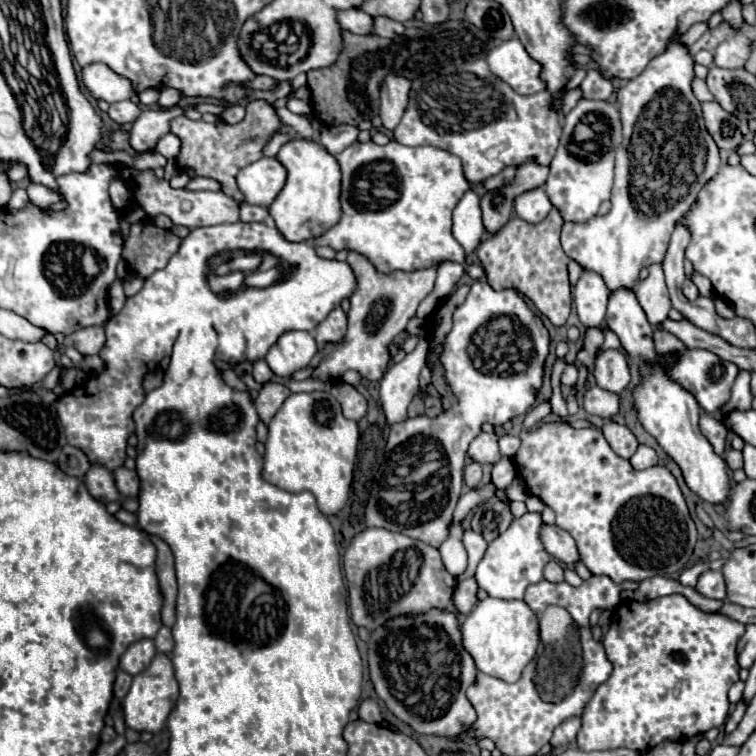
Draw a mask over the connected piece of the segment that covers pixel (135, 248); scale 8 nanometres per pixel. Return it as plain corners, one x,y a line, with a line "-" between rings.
139,222
131,226
129,240
125,242
123,256
129,266
143,278
151,276
155,270
167,266
169,258
177,252
181,240
169,230
157,228
155,224

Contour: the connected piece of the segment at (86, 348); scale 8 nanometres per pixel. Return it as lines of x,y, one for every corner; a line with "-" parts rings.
91,326
73,332
65,338
65,346
75,346
83,356
95,356
105,344
105,330
101,326

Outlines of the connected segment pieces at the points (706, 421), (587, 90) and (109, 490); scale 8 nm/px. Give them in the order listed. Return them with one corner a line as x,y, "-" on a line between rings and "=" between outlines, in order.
703,412
701,418
699,418
699,428
703,432
703,436
713,444
715,452
717,454
723,454
725,452
725,444
727,444
727,428
717,420
713,418
711,414
=
597,68
587,70
587,78
581,82
581,88
583,88
583,98
593,98
593,100
607,100
613,92
611,80
601,76
=
93,464
85,476
85,484
87,484
87,490
93,498
97,498
99,502
103,504
109,504
109,502
115,502
119,500
119,490
115,486
115,480
113,480
113,474
103,468
103,464

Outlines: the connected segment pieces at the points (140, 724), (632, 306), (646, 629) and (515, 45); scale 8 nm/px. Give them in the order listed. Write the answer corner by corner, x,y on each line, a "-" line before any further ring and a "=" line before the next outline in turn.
157,654
153,662
137,676
133,676
131,690
127,692
123,700
123,710
125,710
125,724
137,732
147,730
147,732
159,732
165,728
167,716
173,710
175,702
179,698
179,684
173,674
173,664
165,654
=
617,290
609,296
607,326
619,336
625,352
643,364
643,360
655,360
653,326
647,322
643,308
639,306
635,292
=
669,594
669,596
649,600
649,602
635,602
635,600
631,600
629,604
621,602
613,612
609,632
603,636
603,648
605,648
605,654
607,654
609,662
613,664
613,672
607,678
607,682
603,682
597,688
595,696
591,698
591,702
587,704
587,708
585,708
583,716
581,716
581,728
579,728
579,734
577,734
579,750
589,752
589,750
609,750
609,748
633,748
633,750
639,750
639,752
647,752
649,748
657,746
663,740
679,740
679,742
683,742
685,738
693,738
697,734
703,734
713,726
723,726
723,722
725,722
725,718
729,714
727,692
733,686
733,682
739,680
739,664
737,664
735,648
737,648
737,642
743,636
743,632
745,632
745,626
741,622
735,622
735,620
723,616
723,614
703,612
697,606
693,606
683,594
=
515,36
493,48
487,62
491,72
519,94
535,94
545,88
545,84
539,80
541,64
527,54
525,46

